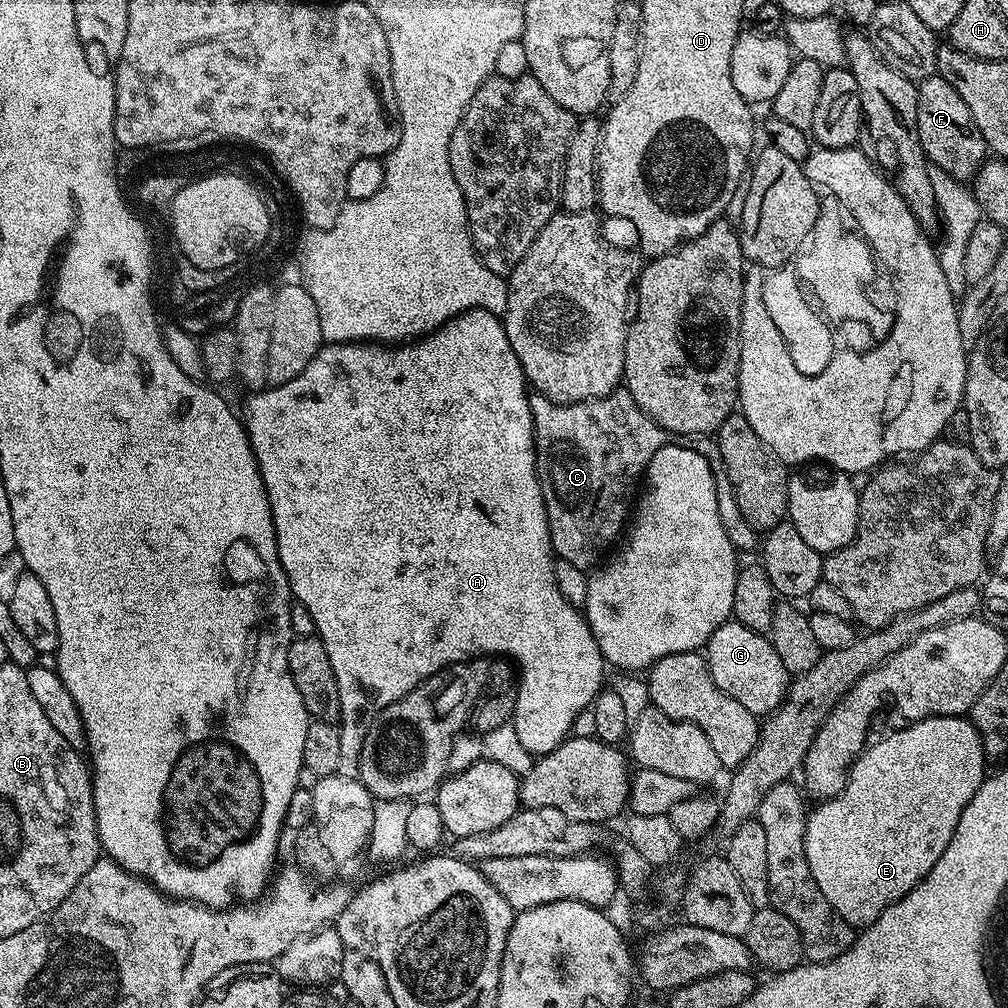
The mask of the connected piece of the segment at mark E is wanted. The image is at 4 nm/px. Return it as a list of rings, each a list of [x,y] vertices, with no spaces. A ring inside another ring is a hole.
[[[927,716],[925,720],[900,726],[877,744],[869,743],[848,769],[844,789],[808,812],[804,849],[810,874],[818,882],[818,890],[822,890],[822,898],[853,929],[863,930],[873,924],[882,910],[906,898],[934,870],[934,862],[942,858],[946,846],[950,846],[950,838],[954,838],[962,810],[966,810],[986,779],[984,764],[982,738],[971,719]]]

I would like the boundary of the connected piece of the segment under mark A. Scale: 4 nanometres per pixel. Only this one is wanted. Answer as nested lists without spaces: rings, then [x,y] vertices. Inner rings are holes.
[[[475,308],[447,320],[427,336],[403,346],[381,346],[376,342],[325,343],[318,354],[310,358],[306,370],[302,370],[298,378],[253,391],[249,396],[252,397],[248,400],[248,409],[242,412],[242,423],[248,431],[252,455],[256,457],[272,511],[278,558],[288,575],[295,603],[306,606],[306,610],[310,610],[310,618],[314,618],[316,635],[326,650],[326,658],[330,660],[330,670],[334,672],[338,686],[338,727],[342,742],[339,773],[359,777],[362,742],[376,721],[376,715],[386,710],[386,706],[398,702],[398,698],[410,694],[410,690],[443,668],[463,664],[466,660],[492,658],[497,654],[511,658],[518,665],[512,719],[518,742],[533,756],[554,751],[572,732],[575,718],[591,705],[602,690],[602,657],[591,626],[585,620],[585,613],[568,604],[556,585],[556,560],[546,506],[536,477],[536,443],[532,437],[532,415],[528,405],[530,388],[525,383],[518,354],[514,354],[510,338],[506,338],[503,319],[495,312]]]

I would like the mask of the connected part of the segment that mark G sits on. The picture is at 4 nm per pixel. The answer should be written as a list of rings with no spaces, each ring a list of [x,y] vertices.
[[[730,618],[710,634],[702,655],[708,661],[710,678],[714,678],[718,690],[730,694],[734,702],[742,702],[757,718],[767,717],[784,701],[790,677],[786,666],[782,666],[782,658],[778,658],[778,650],[774,650],[765,633],[750,630]]]

